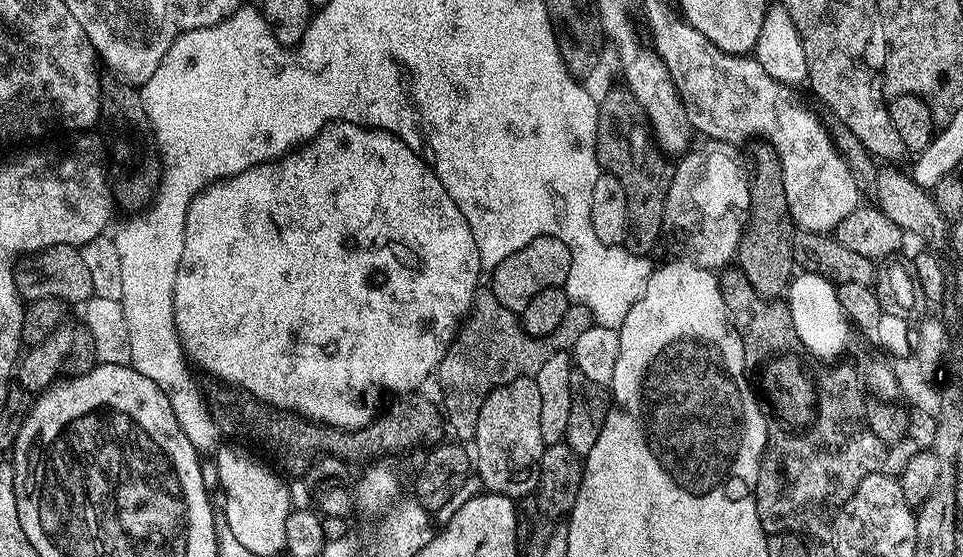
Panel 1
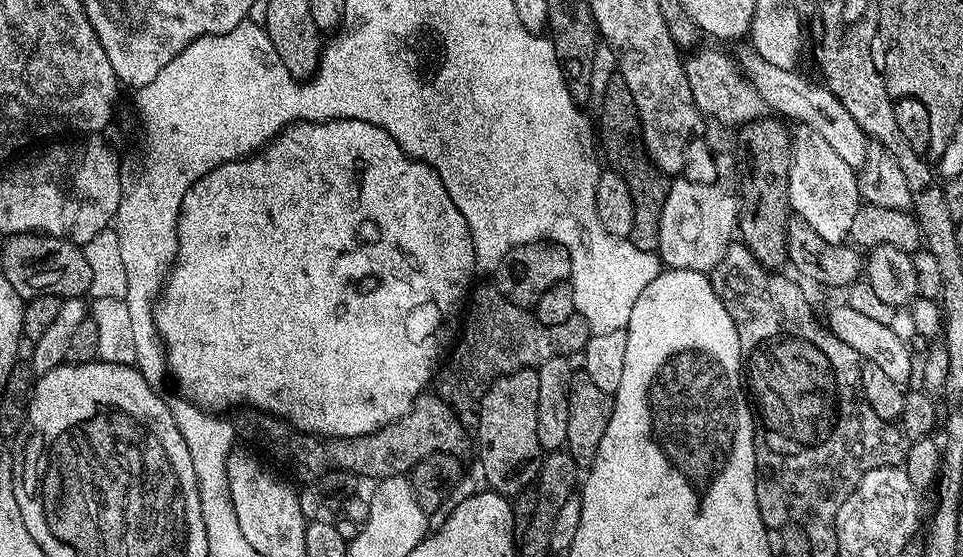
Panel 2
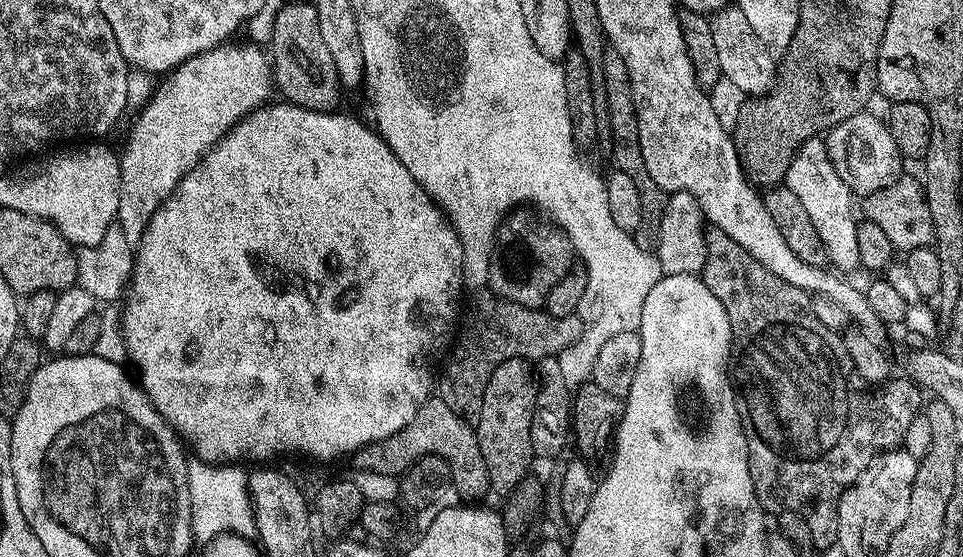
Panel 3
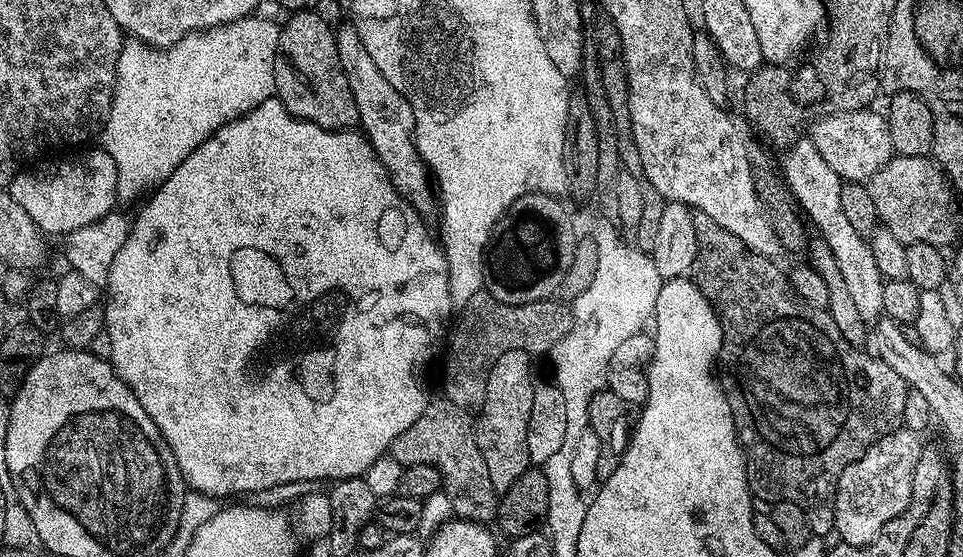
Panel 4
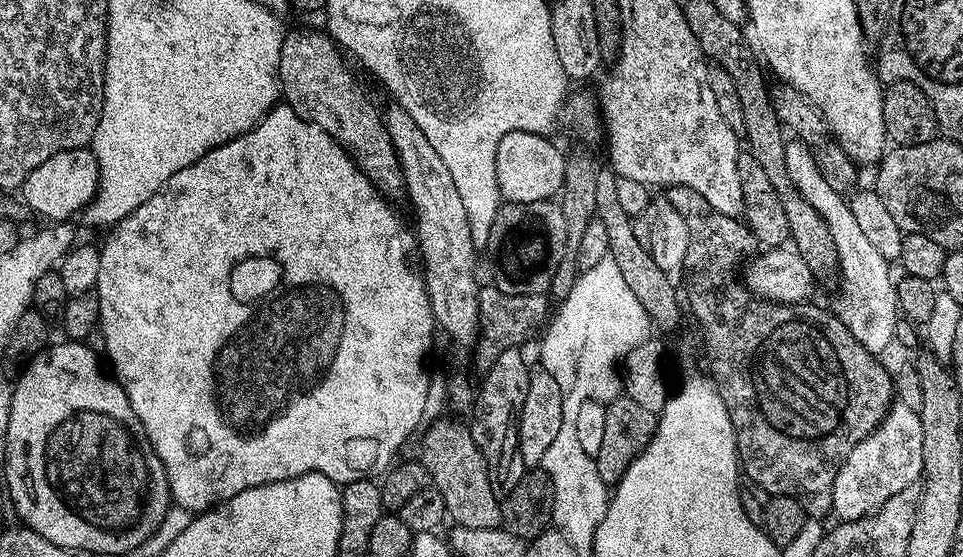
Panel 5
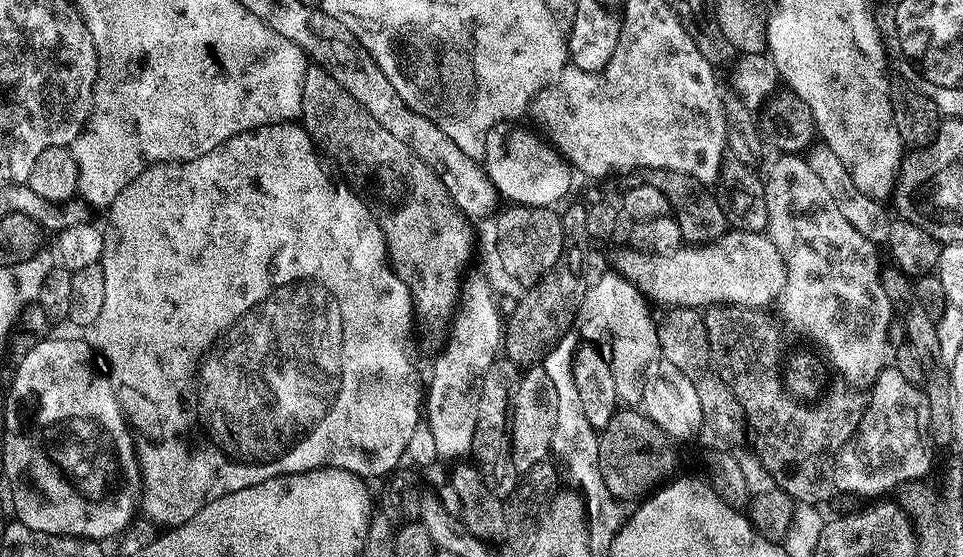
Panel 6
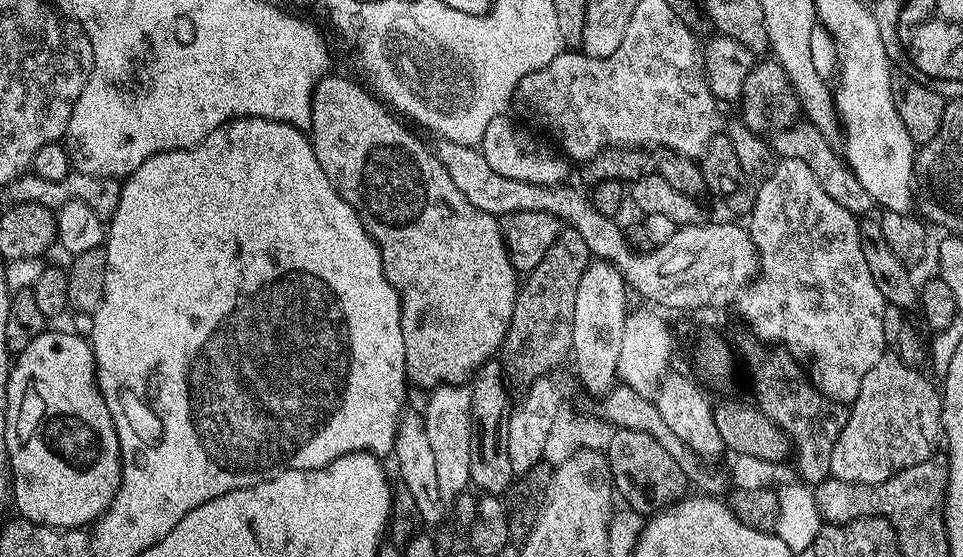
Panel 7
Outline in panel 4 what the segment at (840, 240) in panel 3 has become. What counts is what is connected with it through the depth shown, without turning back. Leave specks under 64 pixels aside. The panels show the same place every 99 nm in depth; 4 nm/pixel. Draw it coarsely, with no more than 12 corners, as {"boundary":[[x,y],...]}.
{"boundary":[[811,139],[787,149],[782,175],[840,262],[854,306],[875,321],[885,278],[850,226],[840,176]]}

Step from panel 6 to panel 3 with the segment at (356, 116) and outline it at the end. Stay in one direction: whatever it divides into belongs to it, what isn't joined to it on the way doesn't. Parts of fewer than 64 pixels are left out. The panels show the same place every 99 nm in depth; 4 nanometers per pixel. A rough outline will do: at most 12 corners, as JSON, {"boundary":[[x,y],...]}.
{"boundary":[[315,3],[284,4],[270,63],[285,101],[331,112],[340,75]]}

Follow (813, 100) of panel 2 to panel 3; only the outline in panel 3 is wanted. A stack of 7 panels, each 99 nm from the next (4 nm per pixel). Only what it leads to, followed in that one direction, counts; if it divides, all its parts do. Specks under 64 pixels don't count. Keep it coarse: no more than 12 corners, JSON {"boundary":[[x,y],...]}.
{"boundary":[[744,11],[711,21],[721,77],[769,95],[778,60]]}

